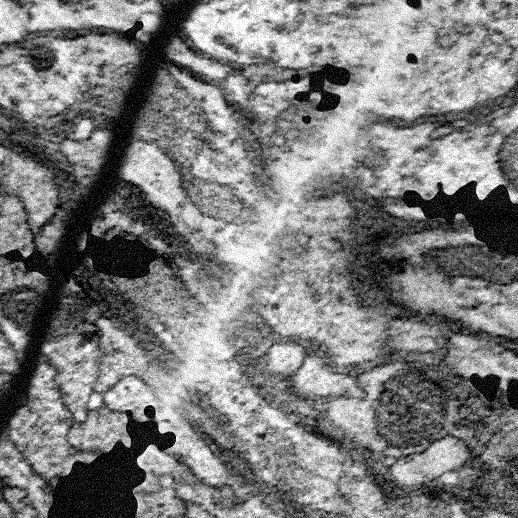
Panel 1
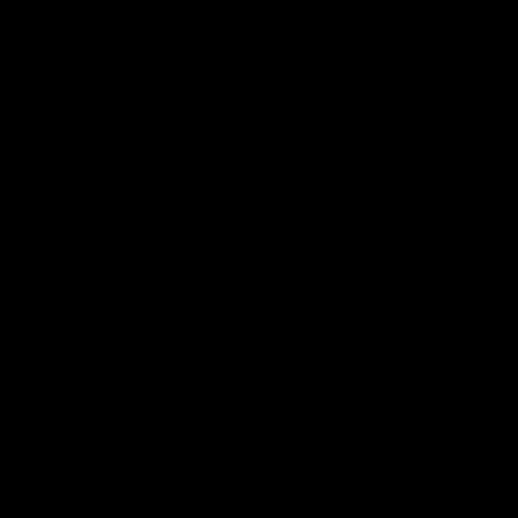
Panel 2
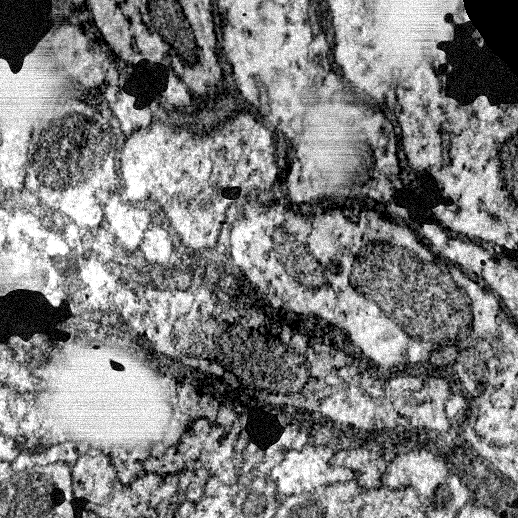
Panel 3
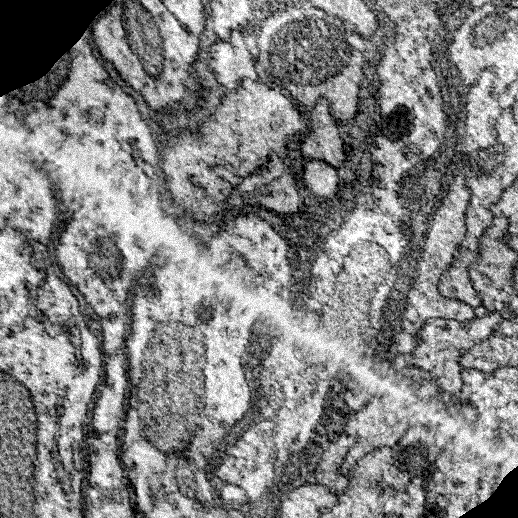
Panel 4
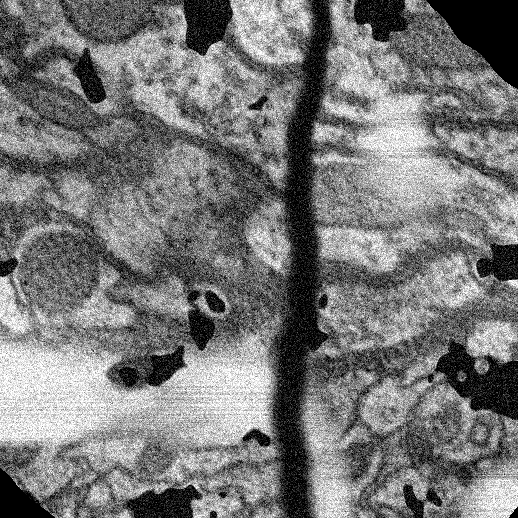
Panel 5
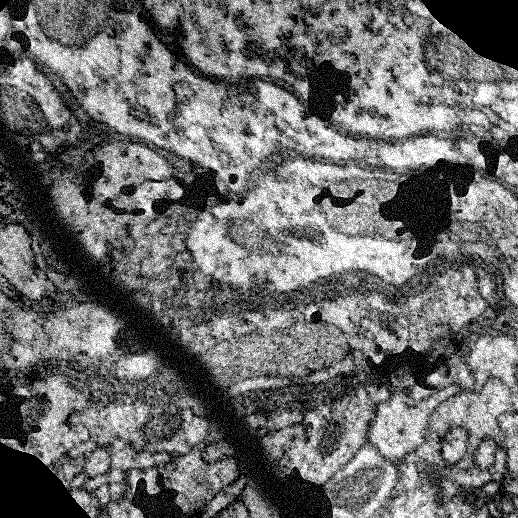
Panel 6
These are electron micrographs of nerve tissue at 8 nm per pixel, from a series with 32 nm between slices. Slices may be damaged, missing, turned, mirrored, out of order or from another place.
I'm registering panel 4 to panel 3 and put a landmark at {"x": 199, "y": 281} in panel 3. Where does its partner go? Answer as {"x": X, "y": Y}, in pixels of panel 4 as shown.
{"x": 325, "y": 234}

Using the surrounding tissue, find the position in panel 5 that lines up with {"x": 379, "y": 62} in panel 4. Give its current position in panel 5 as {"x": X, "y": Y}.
{"x": 62, "y": 346}

